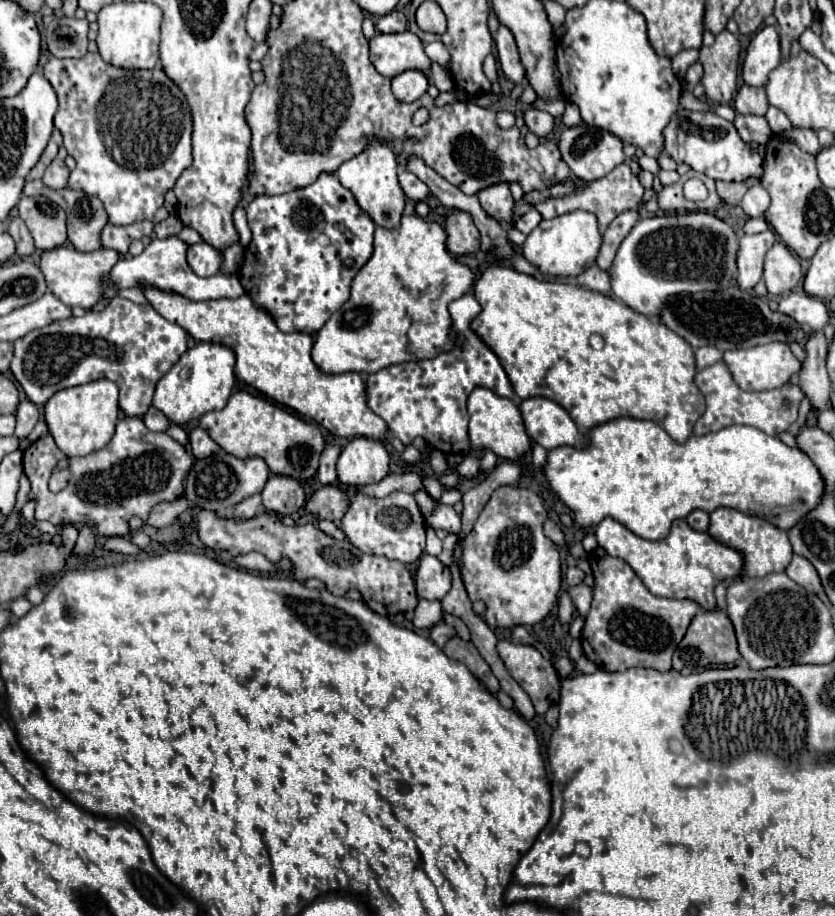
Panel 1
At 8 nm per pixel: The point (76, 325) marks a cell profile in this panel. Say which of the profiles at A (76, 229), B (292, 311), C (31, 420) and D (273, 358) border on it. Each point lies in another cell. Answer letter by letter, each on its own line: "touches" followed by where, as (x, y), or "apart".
A: apart
B: apart
C: touches (31, 401)
D: touches (168, 320)

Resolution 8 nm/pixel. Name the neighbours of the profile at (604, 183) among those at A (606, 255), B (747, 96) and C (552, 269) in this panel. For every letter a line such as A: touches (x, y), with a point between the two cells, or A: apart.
A: touches (618, 214)
B: apart
C: touches (575, 210)

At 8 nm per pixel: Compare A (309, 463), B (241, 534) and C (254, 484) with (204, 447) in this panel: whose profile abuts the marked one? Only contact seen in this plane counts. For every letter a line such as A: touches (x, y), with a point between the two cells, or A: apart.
A: touches (209, 435)
B: apart
C: touches (207, 456)

